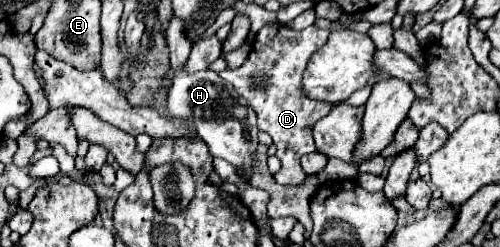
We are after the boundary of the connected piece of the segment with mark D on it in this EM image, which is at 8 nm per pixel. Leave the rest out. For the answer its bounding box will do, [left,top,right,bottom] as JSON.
[219,24,333,186]

